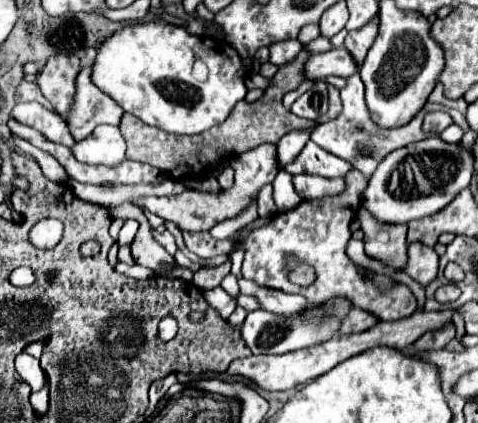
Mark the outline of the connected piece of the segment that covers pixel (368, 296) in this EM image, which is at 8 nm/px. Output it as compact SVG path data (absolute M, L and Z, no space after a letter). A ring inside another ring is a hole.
M353 169L347 177L347 189L337 197L321 197L321 199L309 199L301 201L291 211L281 213L277 219L273 219L269 225L255 229L247 241L241 245L245 251L243 259L243 279L251 279L261 287L279 289L285 293L309 293L311 305L325 305L329 299L341 297L349 299L353 307L373 313L379 321L395 321L403 319L415 313L417 301L407 285L395 285L389 291L379 291L369 279L361 277L361 269L345 255L345 245L351 239L349 223L353 221L359 205L361 205L361 193L367 187L367 179ZM291 249L305 249L305 263L311 265L317 273L317 279L311 287L297 287L293 285L285 275L285 259L291 253ZM263 277L271 279L263 279Z

